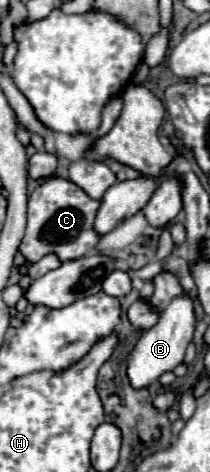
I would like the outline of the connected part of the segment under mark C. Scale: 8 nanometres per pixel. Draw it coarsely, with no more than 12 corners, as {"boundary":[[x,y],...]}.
{"boundary":[[66,178],[28,196],[28,262],[82,258],[100,208]]}

